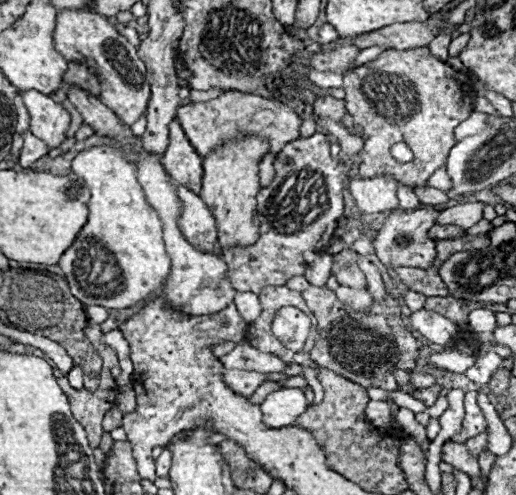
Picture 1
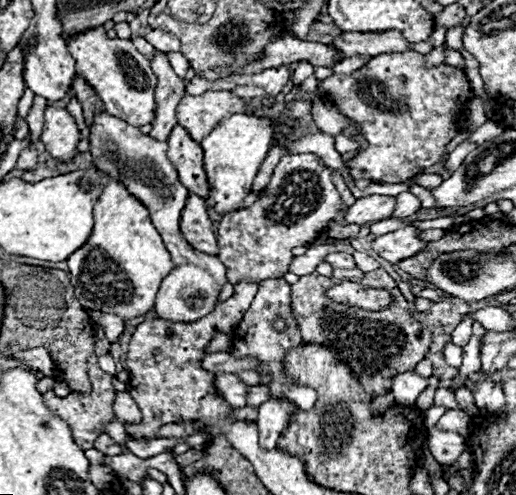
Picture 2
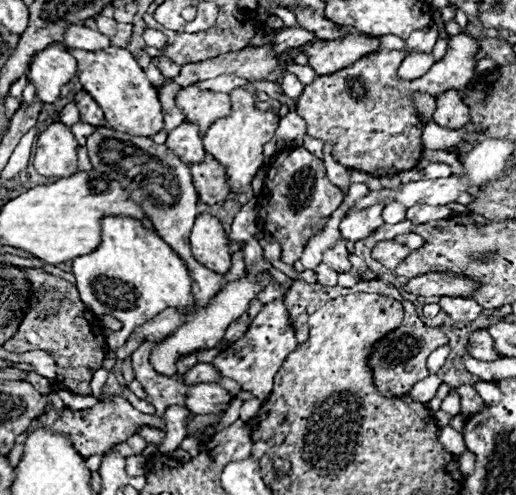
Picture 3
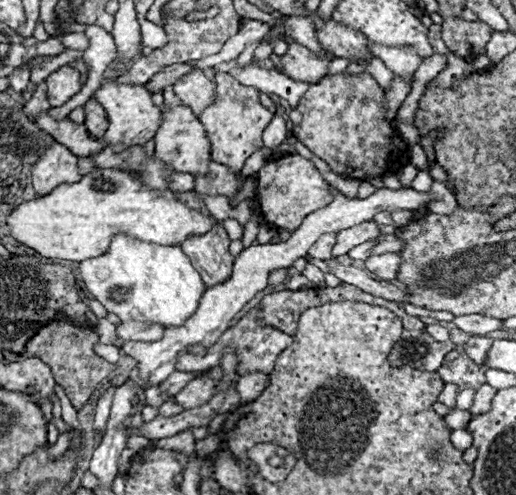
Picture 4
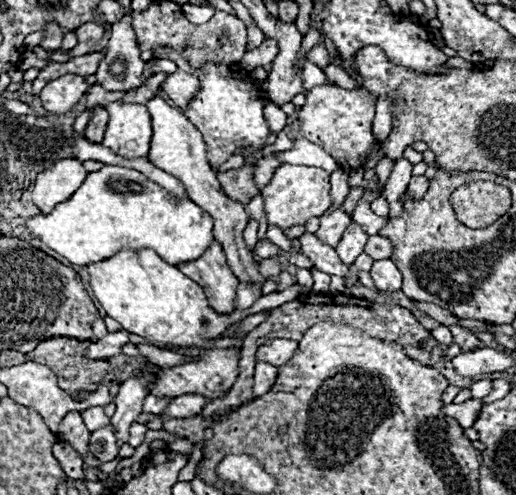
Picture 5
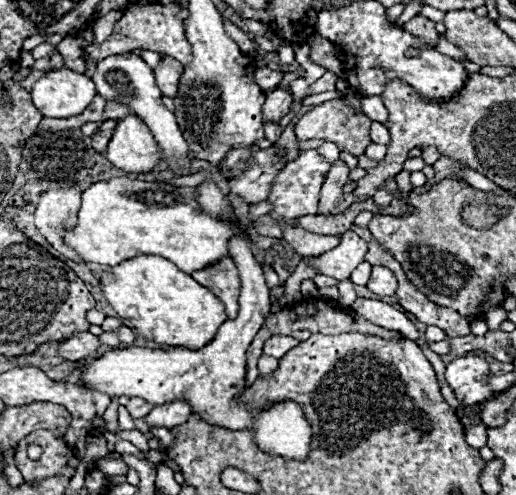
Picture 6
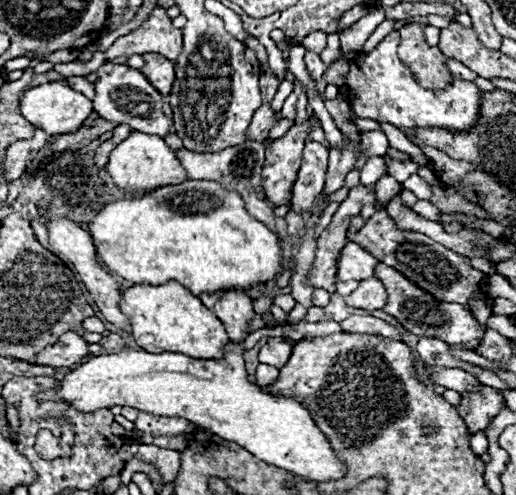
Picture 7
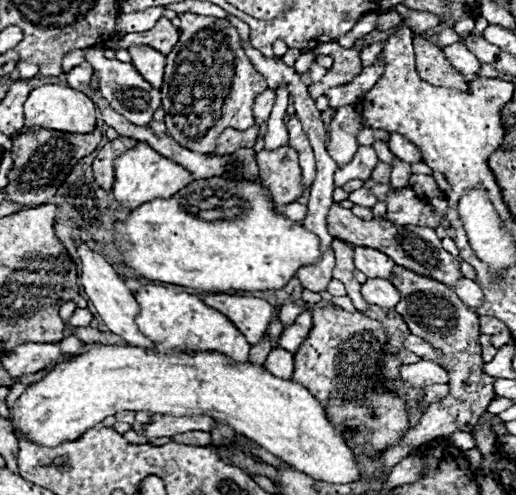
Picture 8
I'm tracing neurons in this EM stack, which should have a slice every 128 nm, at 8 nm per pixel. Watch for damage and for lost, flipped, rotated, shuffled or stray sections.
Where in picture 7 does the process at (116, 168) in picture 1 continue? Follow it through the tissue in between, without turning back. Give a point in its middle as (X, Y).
(167, 321)

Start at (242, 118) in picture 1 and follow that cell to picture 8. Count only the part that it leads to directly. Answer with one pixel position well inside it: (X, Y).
(149, 63)

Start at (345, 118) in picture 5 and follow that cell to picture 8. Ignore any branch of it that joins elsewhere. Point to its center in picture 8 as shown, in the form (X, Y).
(279, 170)

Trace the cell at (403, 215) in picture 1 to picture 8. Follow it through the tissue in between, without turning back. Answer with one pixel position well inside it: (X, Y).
(380, 293)

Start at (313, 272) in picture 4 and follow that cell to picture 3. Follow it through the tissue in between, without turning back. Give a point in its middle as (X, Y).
(327, 277)

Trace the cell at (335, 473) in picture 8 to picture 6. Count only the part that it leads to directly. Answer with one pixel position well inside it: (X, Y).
(212, 379)

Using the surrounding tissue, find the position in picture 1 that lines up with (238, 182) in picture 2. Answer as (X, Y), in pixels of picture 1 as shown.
(242, 187)

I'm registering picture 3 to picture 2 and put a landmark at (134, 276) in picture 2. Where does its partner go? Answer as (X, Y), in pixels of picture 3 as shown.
(137, 281)

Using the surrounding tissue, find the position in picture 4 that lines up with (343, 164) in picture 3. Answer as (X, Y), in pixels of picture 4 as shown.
(341, 170)

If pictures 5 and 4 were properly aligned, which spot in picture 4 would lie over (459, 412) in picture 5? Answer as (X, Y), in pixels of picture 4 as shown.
(458, 416)

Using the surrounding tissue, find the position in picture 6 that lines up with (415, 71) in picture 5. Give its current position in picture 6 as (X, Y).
(418, 72)

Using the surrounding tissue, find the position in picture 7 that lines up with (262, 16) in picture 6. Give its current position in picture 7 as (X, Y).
(263, 9)

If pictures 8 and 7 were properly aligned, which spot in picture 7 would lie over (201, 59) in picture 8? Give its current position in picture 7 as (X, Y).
(203, 57)

